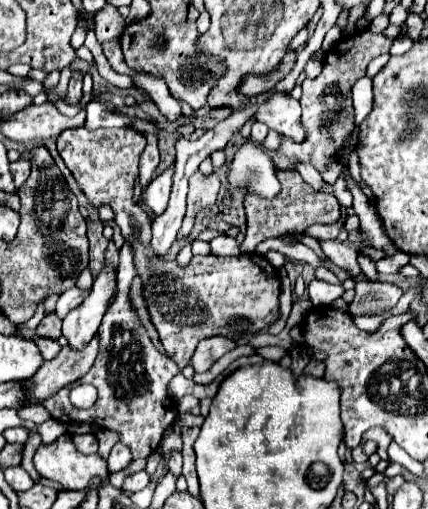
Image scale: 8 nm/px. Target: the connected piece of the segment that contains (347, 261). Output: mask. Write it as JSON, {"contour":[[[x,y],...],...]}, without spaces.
{"contour":[[[318,241],[318,243],[320,243],[320,247],[322,247],[322,251],[324,251],[324,255],[326,255],[332,263],[336,263],[338,267],[348,269],[356,281],[364,281],[364,279],[366,279],[366,275],[362,273],[362,269],[360,269],[358,263],[356,263],[358,253],[356,253],[352,247],[346,247],[346,245],[342,245],[340,241]]]}

